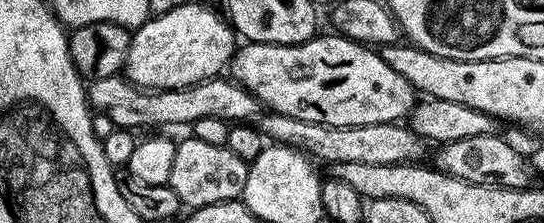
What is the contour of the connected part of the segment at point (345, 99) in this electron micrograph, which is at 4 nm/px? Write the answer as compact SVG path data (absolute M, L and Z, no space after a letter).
M315 35L299 45L259 41L239 44L234 50L234 56L230 58L229 76L239 81L257 99L259 106L272 113L288 115L292 119L308 119L308 123L328 123L332 127L401 122L416 104L416 90L408 83L408 79L404 79L404 75L396 75L396 71L384 63L381 52L344 36L333 36Z

